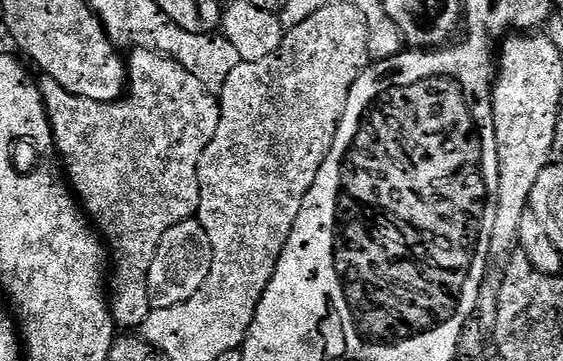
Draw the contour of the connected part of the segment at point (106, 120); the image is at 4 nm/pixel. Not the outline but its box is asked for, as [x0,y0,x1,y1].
[38,49,220,331]

